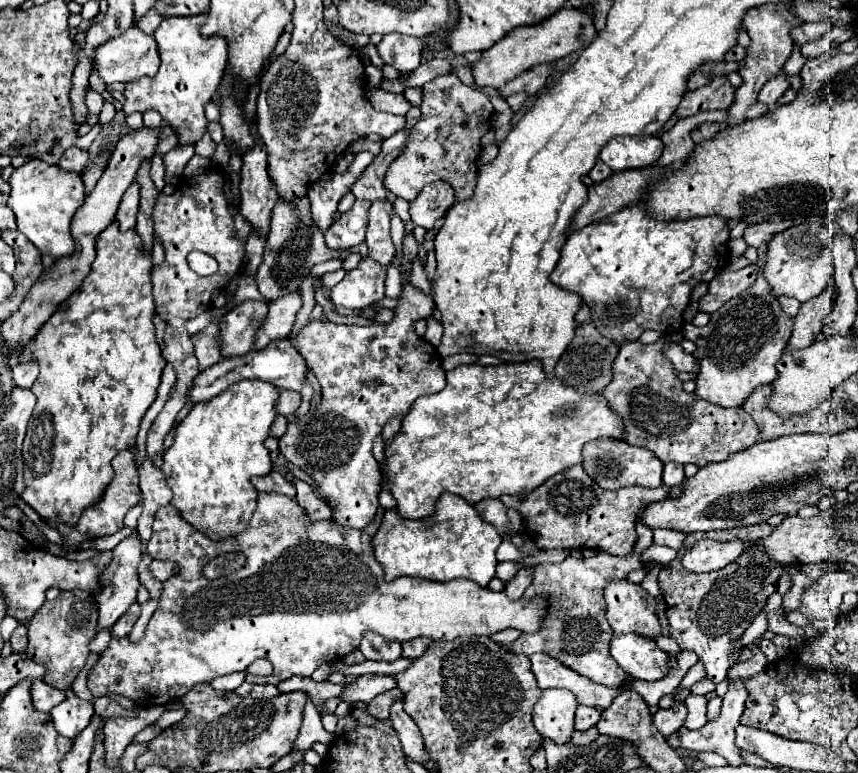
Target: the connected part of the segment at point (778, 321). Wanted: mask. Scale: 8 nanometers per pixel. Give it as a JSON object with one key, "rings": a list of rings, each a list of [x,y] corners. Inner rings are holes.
{"rings":[[[762,272],[758,274],[756,282],[744,294],[738,294],[736,298],[728,300],[718,312],[714,312],[706,326],[698,328],[692,322],[686,322],[682,326],[682,332],[686,338],[706,338],[706,356],[699,361],[700,368],[695,380],[695,394],[712,404],[724,406],[724,408],[740,406],[758,384],[766,384],[766,382],[772,382],[778,378],[776,364],[782,358],[784,348],[790,340],[792,326],[794,326],[794,316],[788,316],[780,308],[776,296],[770,292],[770,286]]]}

